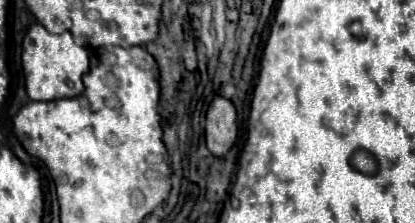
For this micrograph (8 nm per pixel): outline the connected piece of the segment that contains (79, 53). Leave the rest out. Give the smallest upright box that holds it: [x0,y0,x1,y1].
[22,24,88,100]

